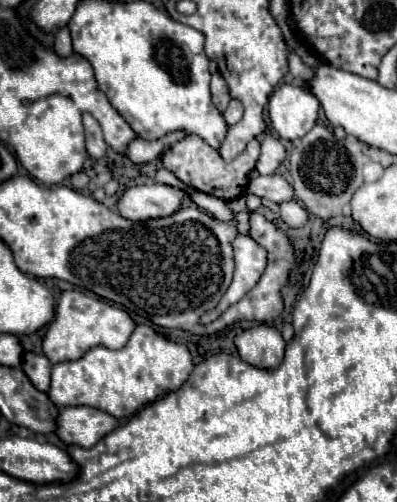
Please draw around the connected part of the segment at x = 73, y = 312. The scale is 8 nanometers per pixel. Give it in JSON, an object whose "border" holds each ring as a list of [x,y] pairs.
{"border":[[[64,291],[56,307],[56,317],[48,325],[46,337],[42,341],[42,351],[52,365],[60,361],[74,361],[96,345],[104,345],[108,349],[124,347],[132,331],[134,321],[120,307],[114,307],[96,297],[88,297],[80,291]]]}

